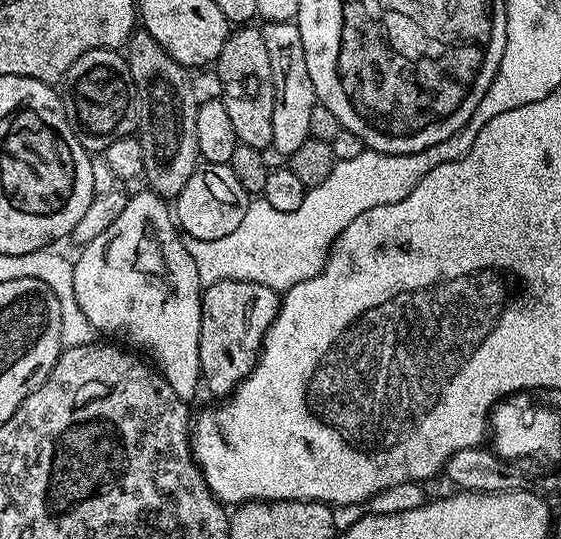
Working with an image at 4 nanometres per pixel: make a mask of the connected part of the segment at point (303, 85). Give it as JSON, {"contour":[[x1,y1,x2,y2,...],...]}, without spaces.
{"contour":[[268,21,261,26,262,38,264,39,264,47,268,47,268,59,272,59,272,83,274,84,274,106,272,107,272,149,273,152,283,153,283,158,289,159,296,150,307,139,310,138,310,128,308,123,312,119,312,107,316,104,318,96,312,87,312,75,308,75,308,59,304,59,304,39,300,39,300,31,294,21]]}

